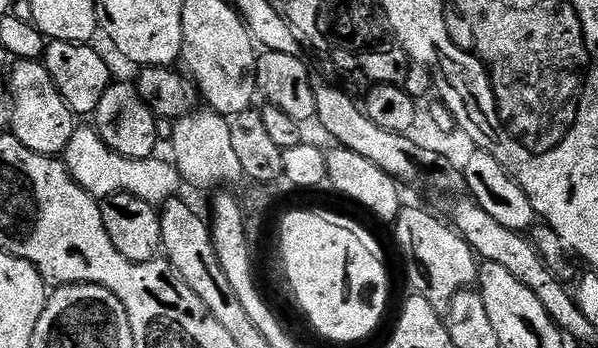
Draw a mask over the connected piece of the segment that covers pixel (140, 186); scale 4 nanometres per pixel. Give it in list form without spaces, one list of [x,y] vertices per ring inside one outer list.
[[[75,126],[72,137],[64,152],[66,168],[80,186],[95,199],[101,201],[108,195],[139,195],[144,201],[161,205],[179,194],[178,186],[183,180],[173,162],[166,163],[159,157],[149,159],[129,159],[116,153],[99,137],[93,126]]]

